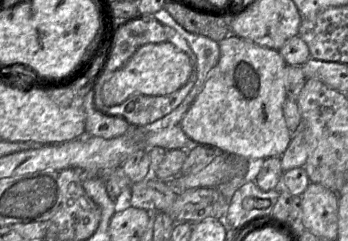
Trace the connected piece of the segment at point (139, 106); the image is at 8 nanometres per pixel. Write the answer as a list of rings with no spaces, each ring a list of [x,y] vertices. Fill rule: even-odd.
[[[196,69],[186,84],[165,96],[132,94],[119,105],[107,107],[105,114],[123,117],[131,126],[145,127],[172,112],[191,91],[196,82]]]

